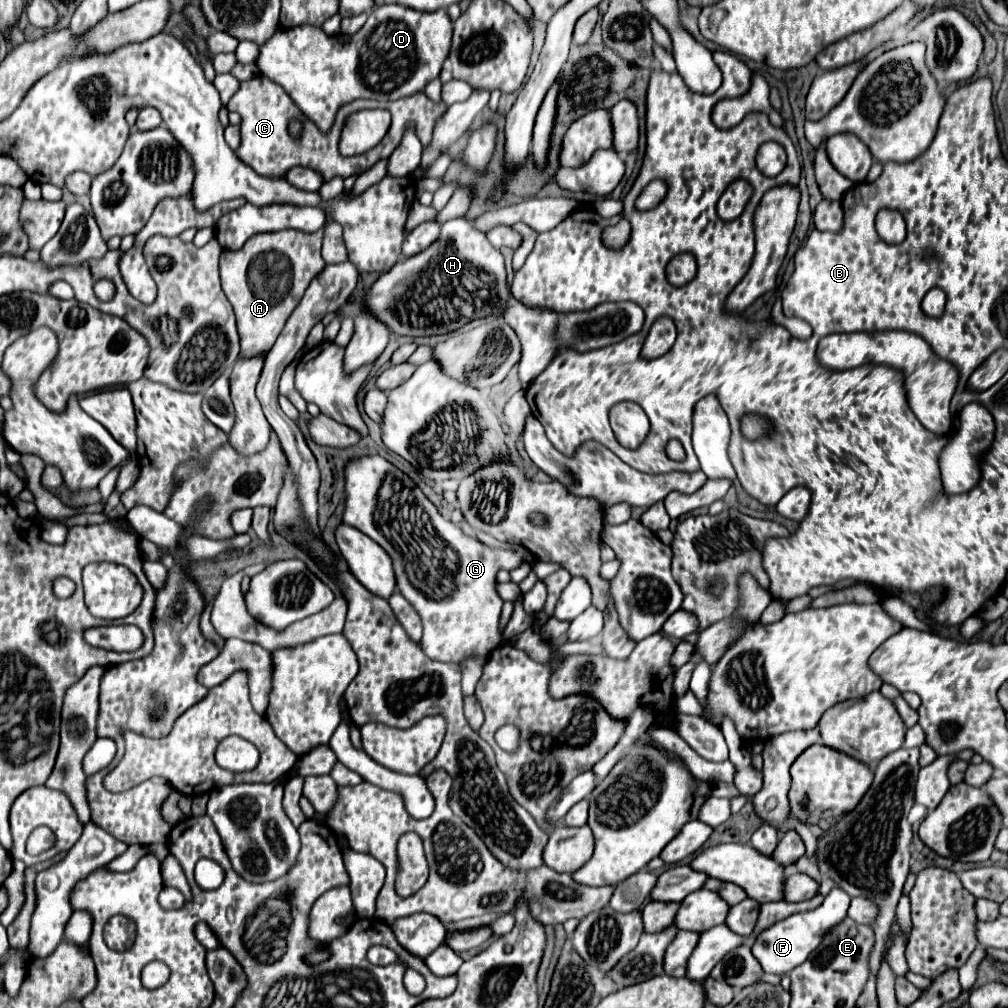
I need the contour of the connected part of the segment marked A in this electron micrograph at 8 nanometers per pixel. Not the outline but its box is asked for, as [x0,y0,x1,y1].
[220,229,326,355]

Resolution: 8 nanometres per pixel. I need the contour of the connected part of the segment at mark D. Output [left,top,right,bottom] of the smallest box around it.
[256,5,452,131]

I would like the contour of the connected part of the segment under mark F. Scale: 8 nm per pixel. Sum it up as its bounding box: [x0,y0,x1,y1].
[752,887,850,975]

